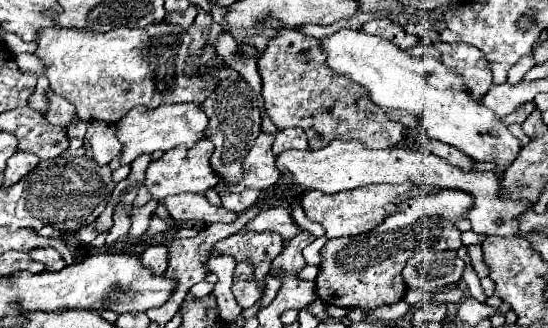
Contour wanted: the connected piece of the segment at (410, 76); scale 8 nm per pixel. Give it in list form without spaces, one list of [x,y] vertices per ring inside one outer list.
[[[351,29],[325,37],[321,47],[327,53],[327,65],[331,69],[349,75],[365,87],[375,105],[413,113],[427,137],[457,147],[477,163],[487,161],[499,167],[509,167],[511,161],[515,161],[521,141],[503,125],[501,119],[495,117],[495,113],[491,113],[491,109],[469,95],[463,77],[447,69],[441,59],[415,59],[381,37],[371,37],[363,31]]]

